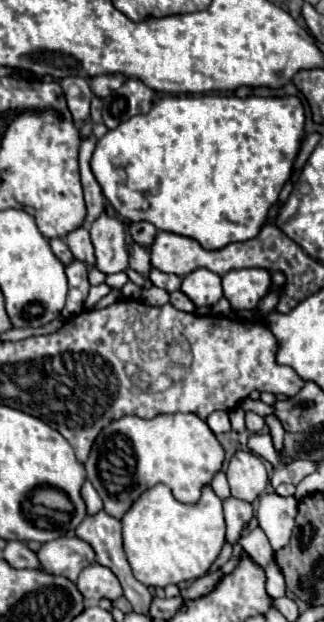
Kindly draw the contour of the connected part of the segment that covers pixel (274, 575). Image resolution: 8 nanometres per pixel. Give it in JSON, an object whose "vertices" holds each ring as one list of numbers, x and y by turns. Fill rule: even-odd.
{"vertices":[[272,561,266,569,266,591,272,598,286,596,286,583,280,568]]}

